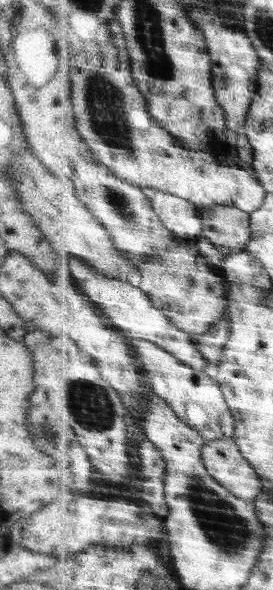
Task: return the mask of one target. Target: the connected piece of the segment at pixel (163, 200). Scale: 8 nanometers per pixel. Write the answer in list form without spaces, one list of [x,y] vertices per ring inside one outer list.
[[[143,187],[152,206],[156,209],[168,228],[175,232],[182,240],[194,241],[204,232],[203,217],[198,206],[175,193],[166,192],[164,189]]]

